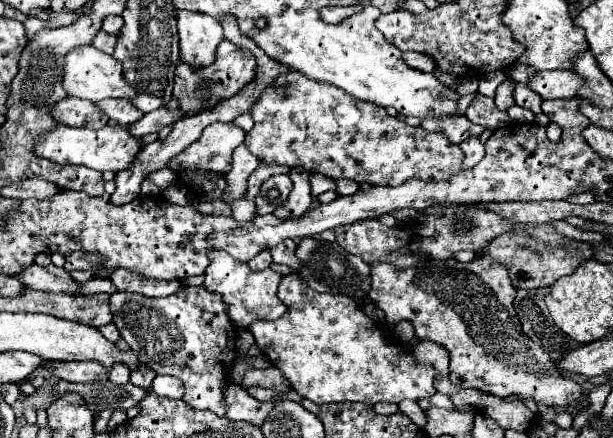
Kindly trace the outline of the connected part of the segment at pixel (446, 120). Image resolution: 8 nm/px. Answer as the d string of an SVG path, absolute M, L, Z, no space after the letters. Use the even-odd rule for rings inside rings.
M433 117L433 119L423 119L421 127L425 131L435 131L447 135L451 143L461 143L471 135L481 135L485 127L473 125L467 117Z

